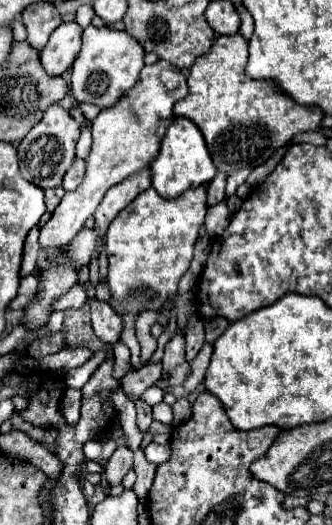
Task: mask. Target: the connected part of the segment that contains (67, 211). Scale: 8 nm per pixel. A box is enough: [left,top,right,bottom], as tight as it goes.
[40,60,188,248]

